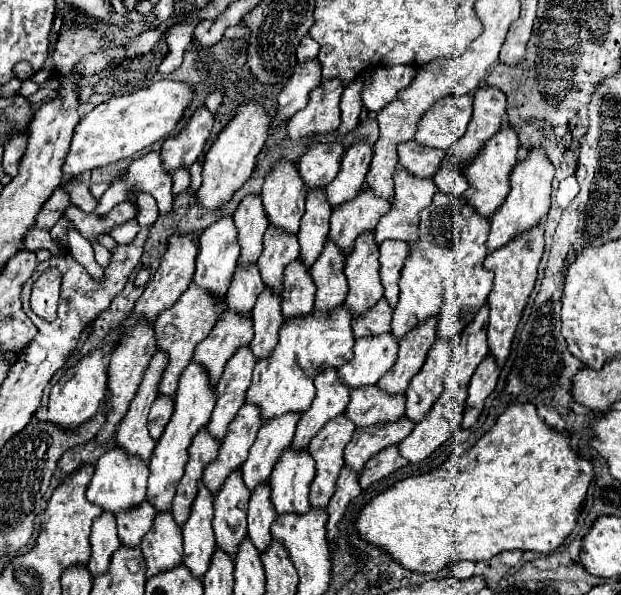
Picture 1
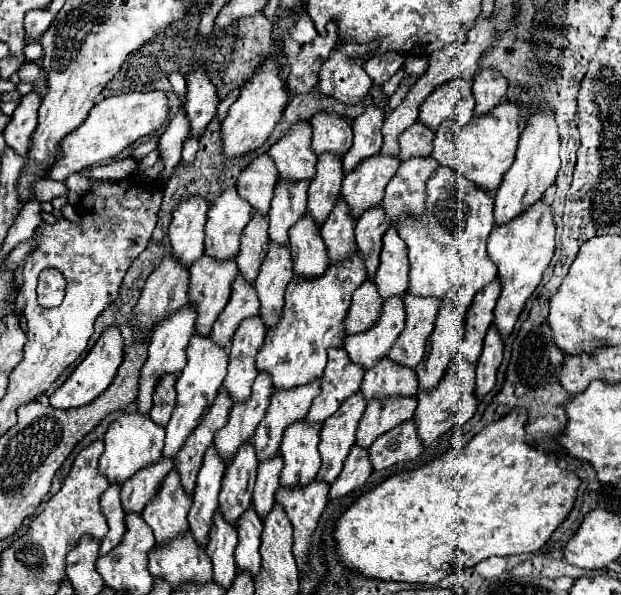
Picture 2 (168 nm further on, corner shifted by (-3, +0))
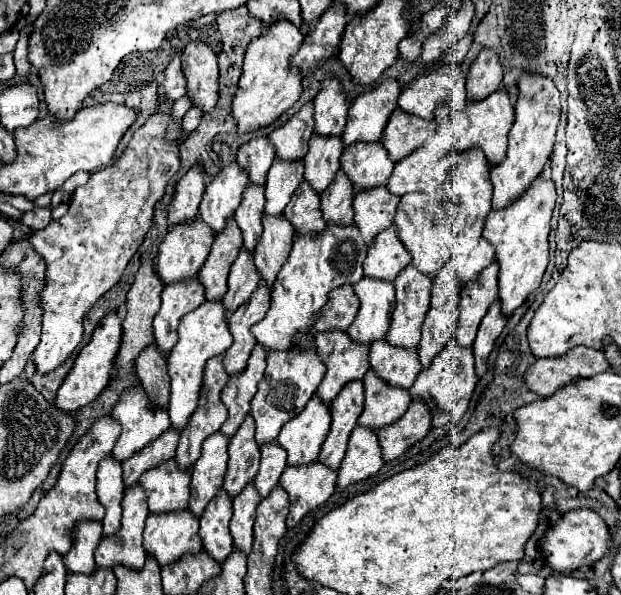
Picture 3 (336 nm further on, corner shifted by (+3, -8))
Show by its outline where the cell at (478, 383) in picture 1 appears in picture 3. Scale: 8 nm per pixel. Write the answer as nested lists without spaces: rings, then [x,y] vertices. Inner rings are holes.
[[[496,300],[486,316],[482,318],[480,322],[480,328],[478,328],[478,336],[474,340],[474,356],[476,356],[476,374],[478,376],[484,376],[486,370],[488,370],[488,354],[492,352],[494,348],[494,342],[498,338],[498,334],[502,332],[502,328],[506,326],[506,318],[500,310],[500,300]]]

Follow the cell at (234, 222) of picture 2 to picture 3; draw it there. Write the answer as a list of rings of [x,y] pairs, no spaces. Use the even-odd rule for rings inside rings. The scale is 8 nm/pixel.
[[[234,160],[232,164],[222,168],[206,186],[206,192],[200,204],[200,218],[216,234],[226,226],[226,218],[232,216],[240,206],[246,184],[248,184],[248,174]]]

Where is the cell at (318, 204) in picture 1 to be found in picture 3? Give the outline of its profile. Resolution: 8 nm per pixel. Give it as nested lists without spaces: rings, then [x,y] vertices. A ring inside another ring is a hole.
[[[312,136],[308,156],[304,156],[304,178],[316,192],[324,192],[340,170],[340,154],[344,150],[340,136]]]

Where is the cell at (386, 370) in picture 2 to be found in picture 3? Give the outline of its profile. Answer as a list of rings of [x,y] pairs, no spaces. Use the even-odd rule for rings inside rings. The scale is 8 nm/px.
[[[386,340],[370,346],[370,368],[388,384],[410,388],[422,370],[418,348],[392,348]]]

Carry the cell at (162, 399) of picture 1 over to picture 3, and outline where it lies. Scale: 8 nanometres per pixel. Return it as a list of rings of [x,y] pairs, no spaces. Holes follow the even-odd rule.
[[[152,342],[136,360],[136,370],[142,386],[150,394],[152,402],[156,406],[168,404],[170,396],[170,376],[166,368],[164,354],[156,348],[156,342]]]

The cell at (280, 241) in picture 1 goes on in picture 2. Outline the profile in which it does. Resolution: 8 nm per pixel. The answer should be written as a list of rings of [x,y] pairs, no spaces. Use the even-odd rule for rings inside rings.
[[[278,182],[270,208],[268,238],[274,244],[288,244],[288,230],[306,212],[306,190],[308,184],[286,184]]]

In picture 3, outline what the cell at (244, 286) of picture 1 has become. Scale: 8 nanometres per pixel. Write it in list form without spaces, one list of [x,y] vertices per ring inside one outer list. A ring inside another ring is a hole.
[[[248,184],[244,188],[244,200],[240,208],[234,212],[238,226],[242,228],[244,246],[254,252],[254,246],[262,234],[262,216],[264,216],[264,186]]]

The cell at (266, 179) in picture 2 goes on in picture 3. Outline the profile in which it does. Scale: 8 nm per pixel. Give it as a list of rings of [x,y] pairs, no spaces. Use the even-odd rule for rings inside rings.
[[[266,136],[252,138],[238,150],[238,164],[248,170],[250,182],[264,184],[264,176],[268,174],[268,168],[272,166],[276,158],[276,150],[272,148],[270,140]]]

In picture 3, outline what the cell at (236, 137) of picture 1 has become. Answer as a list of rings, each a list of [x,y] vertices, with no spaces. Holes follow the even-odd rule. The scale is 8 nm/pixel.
[[[276,20],[270,24],[252,44],[248,44],[244,56],[244,70],[238,82],[238,90],[232,102],[232,114],[238,120],[238,130],[248,132],[272,124],[280,114],[284,114],[302,94],[302,76],[296,66],[292,66],[292,56],[298,52],[304,40],[302,26],[294,26],[290,20]]]

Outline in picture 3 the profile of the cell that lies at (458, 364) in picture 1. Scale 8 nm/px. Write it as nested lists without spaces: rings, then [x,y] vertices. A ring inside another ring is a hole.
[[[496,260],[480,272],[472,284],[464,284],[460,292],[460,320],[458,320],[458,344],[470,346],[476,338],[476,330],[490,304],[498,298],[498,264]]]

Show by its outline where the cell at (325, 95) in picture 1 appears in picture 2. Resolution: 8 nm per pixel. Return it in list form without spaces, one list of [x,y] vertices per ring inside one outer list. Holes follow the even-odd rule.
[[[342,44],[334,48],[330,54],[330,60],[320,70],[320,82],[318,82],[318,94],[332,96],[340,104],[352,106],[362,102],[362,98],[368,94],[372,80],[364,74],[362,62],[366,52],[374,50],[374,44]],[[352,56],[362,56],[360,60],[352,60]]]

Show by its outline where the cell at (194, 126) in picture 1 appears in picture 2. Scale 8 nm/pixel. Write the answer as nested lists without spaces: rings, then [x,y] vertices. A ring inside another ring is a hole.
[[[192,70],[188,76],[188,94],[186,94],[186,116],[190,120],[190,136],[200,138],[210,124],[210,120],[216,116],[218,108],[218,96],[216,88],[210,82],[210,78],[204,74],[204,70]]]

